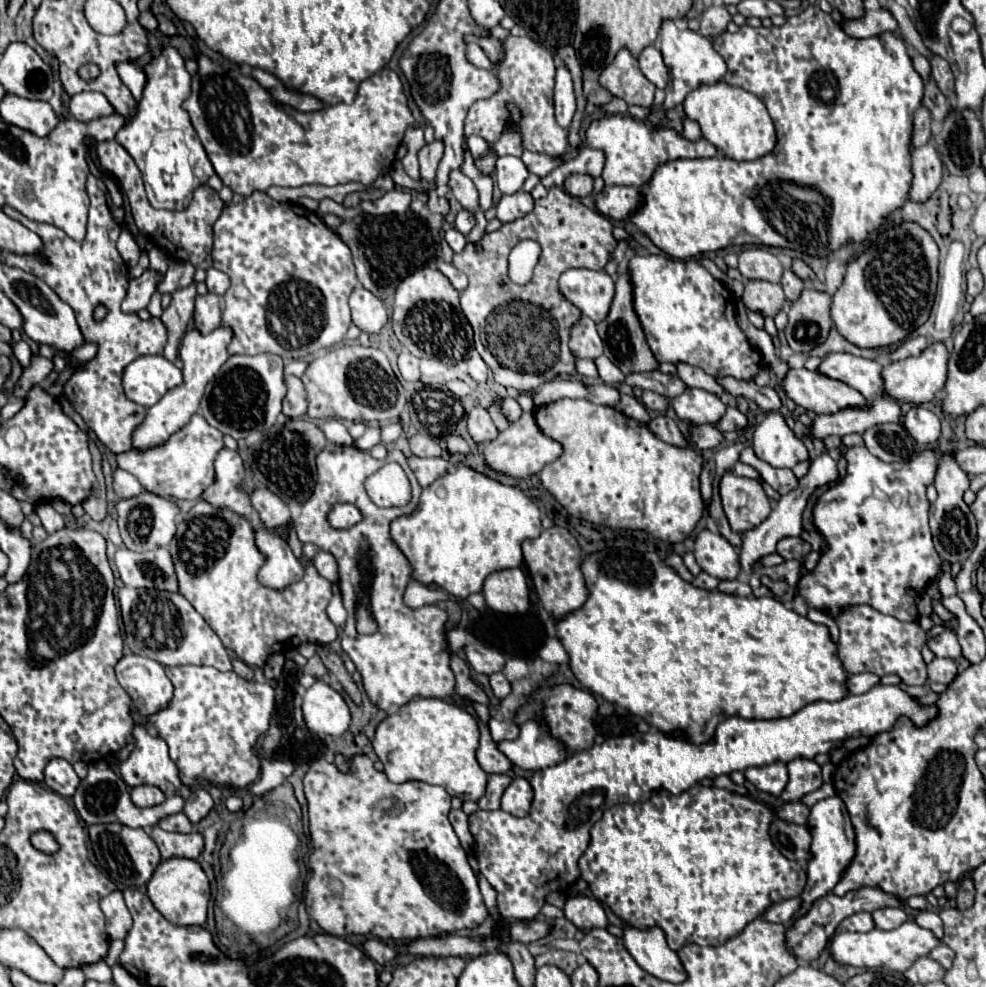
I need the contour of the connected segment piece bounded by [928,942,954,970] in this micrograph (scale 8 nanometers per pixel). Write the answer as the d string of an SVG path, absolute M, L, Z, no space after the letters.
M942 942L938 944L930 954L928 954L932 960L936 960L944 970L950 970L952 968L952 960L954 960L954 952Z

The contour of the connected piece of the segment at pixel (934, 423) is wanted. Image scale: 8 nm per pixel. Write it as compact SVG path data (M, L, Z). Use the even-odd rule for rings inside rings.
M912 406L904 414L904 428L918 444L936 444L942 434L940 418L924 406Z

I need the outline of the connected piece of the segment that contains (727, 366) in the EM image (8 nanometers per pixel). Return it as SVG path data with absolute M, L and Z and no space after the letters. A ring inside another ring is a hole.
M634 254L628 260L628 276L634 294L634 312L640 318L650 350L660 362L688 362L702 368L710 376L734 376L738 380L752 380L760 370L760 354L750 346L744 332L736 322L736 302L734 296L718 282L706 268L702 268L694 258L676 260L664 254L640 256Z

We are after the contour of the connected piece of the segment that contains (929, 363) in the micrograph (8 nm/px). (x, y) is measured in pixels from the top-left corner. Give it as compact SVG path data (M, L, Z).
M932 342L932 344L928 344L928 348L920 356L890 362L882 370L884 390L886 390L886 394L890 394L892 398L896 398L900 402L914 402L914 404L930 402L930 400L934 400L936 392L942 390L942 386L946 382L946 366L948 366L946 344L944 342Z

